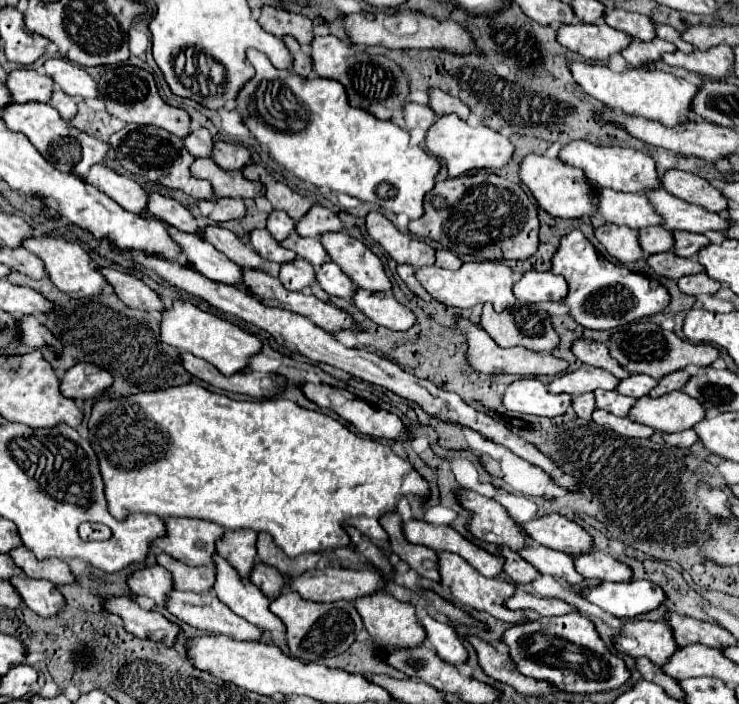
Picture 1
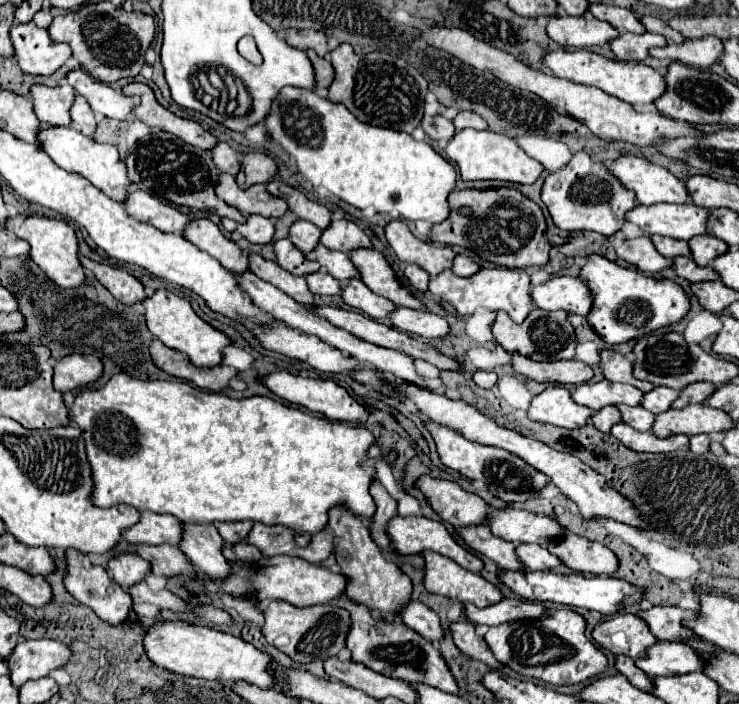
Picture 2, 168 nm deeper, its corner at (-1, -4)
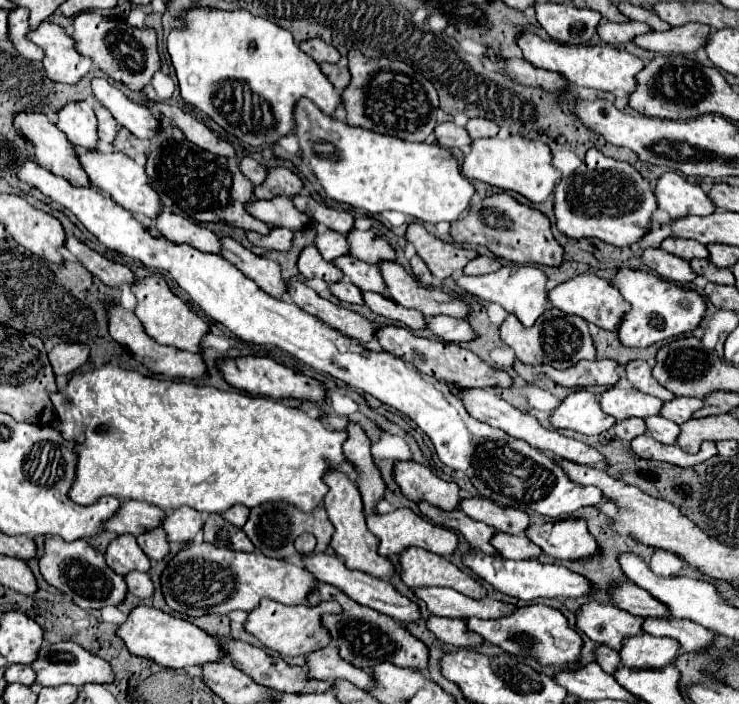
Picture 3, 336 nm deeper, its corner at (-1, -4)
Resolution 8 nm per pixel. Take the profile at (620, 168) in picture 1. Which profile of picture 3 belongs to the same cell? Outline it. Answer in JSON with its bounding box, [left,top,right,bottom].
[651,171,715,219]

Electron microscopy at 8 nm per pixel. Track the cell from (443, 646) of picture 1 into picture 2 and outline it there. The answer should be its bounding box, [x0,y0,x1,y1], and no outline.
[399,601,443,643]

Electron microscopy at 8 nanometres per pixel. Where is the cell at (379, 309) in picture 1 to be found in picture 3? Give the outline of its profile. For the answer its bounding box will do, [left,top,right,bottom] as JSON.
[425,315,475,341]

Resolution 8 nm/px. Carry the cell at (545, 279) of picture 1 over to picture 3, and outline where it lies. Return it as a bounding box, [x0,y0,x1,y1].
[549,273,627,331]

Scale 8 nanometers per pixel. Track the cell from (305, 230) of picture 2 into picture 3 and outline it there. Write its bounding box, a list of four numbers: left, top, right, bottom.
[313,229,347,261]

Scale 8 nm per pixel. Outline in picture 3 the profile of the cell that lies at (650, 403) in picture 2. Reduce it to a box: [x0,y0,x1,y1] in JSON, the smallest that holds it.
[661,397,701,425]

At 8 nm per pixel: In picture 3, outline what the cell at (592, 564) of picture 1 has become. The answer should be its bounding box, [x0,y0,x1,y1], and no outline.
[527,519,601,561]

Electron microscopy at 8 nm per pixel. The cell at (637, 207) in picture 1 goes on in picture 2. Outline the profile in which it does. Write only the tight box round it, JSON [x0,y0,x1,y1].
[627,203,711,241]

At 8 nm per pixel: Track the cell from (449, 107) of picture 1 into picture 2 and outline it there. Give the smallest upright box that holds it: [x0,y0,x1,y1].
[453,111,487,131]

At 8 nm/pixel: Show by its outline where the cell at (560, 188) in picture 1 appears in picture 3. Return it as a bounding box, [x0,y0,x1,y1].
[553,147,657,247]

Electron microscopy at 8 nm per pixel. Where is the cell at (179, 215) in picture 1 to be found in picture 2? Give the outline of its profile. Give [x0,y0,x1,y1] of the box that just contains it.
[183,219,249,273]

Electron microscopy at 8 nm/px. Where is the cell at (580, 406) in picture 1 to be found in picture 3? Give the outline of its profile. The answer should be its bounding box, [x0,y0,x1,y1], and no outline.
[611,417,645,441]

